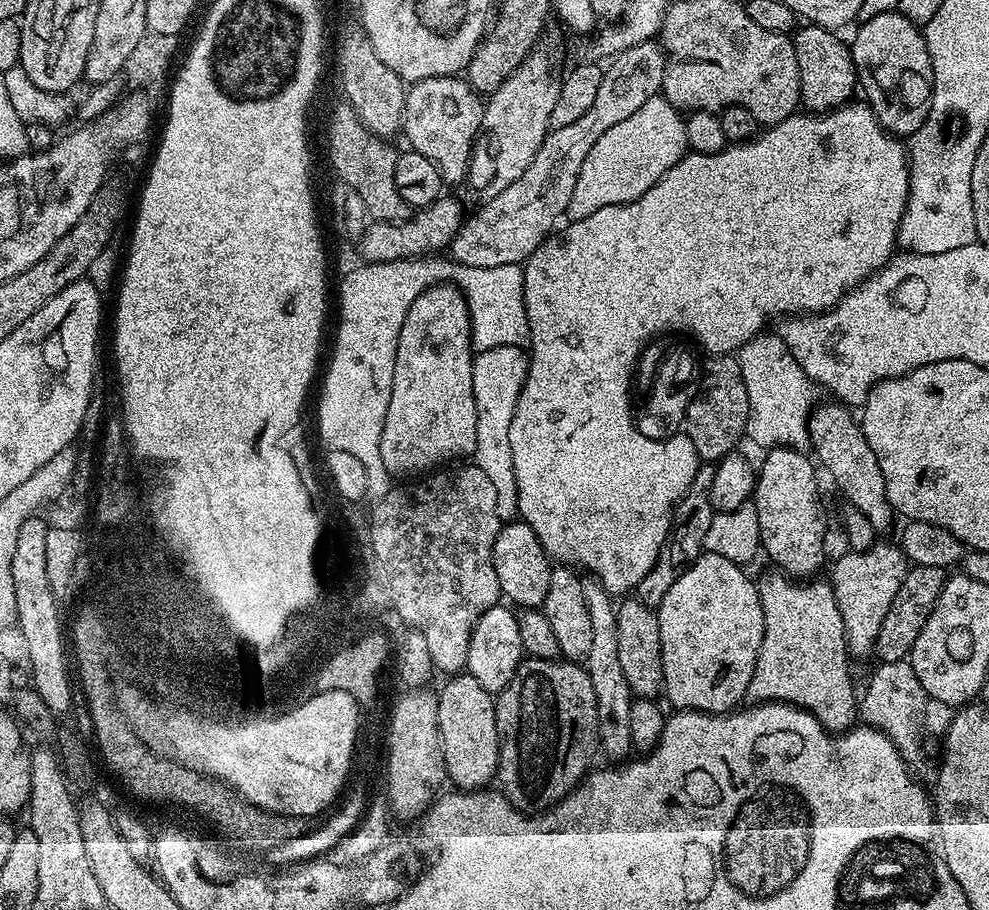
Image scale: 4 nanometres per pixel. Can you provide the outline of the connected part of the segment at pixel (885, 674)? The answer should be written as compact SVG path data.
M907 659L898 662L880 662L873 670L872 677L868 680L868 689L862 692L858 700L858 716L867 727L877 728L879 732L885 732L894 742L894 746L900 752L909 769L917 770L924 764L924 752L920 749L920 724L916 721L916 711L926 703L924 687L918 682L918 674L914 674L911 663Z

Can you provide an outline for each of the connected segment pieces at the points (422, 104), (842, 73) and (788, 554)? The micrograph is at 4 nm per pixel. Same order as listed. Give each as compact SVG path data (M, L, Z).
M435 76L415 81L404 94L404 123L402 136L408 139L407 147L411 151L422 154L434 162L440 172L440 179L445 185L456 184L468 175L468 162L472 158L472 147L476 145L476 137L480 135L480 123L484 117L484 104L481 93L475 92L467 79L455 76Z
M814 23L797 27L794 33L800 75L800 103L812 114L831 112L834 108L842 107L853 99L852 91L858 88L852 49L836 36L839 35L835 31L820 28Z
M774 448L768 456L758 464L754 503L758 522L756 529L760 531L760 546L763 555L773 560L775 567L784 575L793 578L812 578L824 564L824 508L820 505L820 484L816 481L818 468L805 453L794 448Z

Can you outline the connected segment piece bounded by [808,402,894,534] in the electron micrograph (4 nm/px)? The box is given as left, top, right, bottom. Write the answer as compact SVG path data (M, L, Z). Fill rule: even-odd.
M839 402L831 403L821 403L808 420L811 451L816 451L815 459L819 467L823 471L825 468L832 475L832 480L840 487L841 494L849 500L847 503L870 520L876 534L882 534L891 526L892 516L894 517L892 503L888 501L886 494L886 482L882 478L882 466L878 466L878 458L874 458L870 442L866 442L861 421L857 417L855 420L852 417L855 415L845 405Z

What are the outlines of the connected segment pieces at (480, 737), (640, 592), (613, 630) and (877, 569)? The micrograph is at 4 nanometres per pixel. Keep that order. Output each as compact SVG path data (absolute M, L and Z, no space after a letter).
M456 674L438 695L438 726L444 747L444 770L457 789L475 792L493 783L500 761L496 702L493 693L482 690L473 676Z
M701 466L696 472L694 482L688 487L687 494L676 505L672 517L672 530L668 533L650 574L646 574L646 578L642 578L642 582L638 582L634 590L635 599L653 610L659 609L662 598L666 598L667 592L670 591L670 586L674 586L676 579L704 552L706 530L710 530L710 522L714 515L712 503L708 501L710 482L714 482L714 467Z
M595 579L584 580L582 595L586 598L586 611L590 614L590 626L594 626L594 635L590 654L586 661L590 686L594 686L594 702L598 710L598 734L600 735L599 751L609 756L609 761L624 762L633 755L632 739L630 738L630 706L634 699L630 686L626 682L626 674L618 659L618 622L616 621L617 601Z
M876 542L868 552L848 550L845 553L845 556L837 558L832 568L830 583L834 590L834 602L838 606L838 614L842 614L849 657L871 657L876 651L878 630L882 630L882 618L886 618L886 610L890 610L890 602L894 602L894 594L898 594L904 581L906 556L901 545L896 542Z

